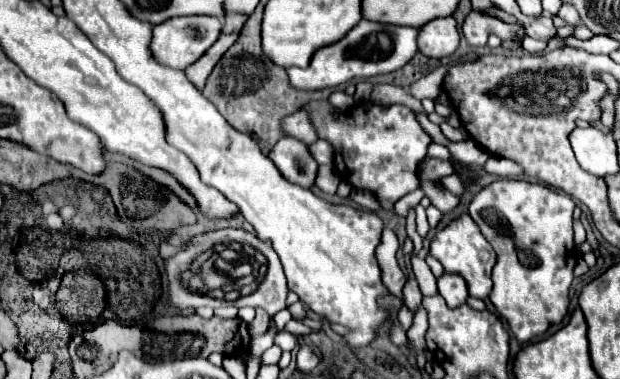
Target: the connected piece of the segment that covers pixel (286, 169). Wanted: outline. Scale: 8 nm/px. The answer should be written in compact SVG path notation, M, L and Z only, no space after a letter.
M281 138L269 152L269 158L289 182L299 184L307 190L313 186L317 176L317 162L311 158L303 142L295 142L293 138Z

